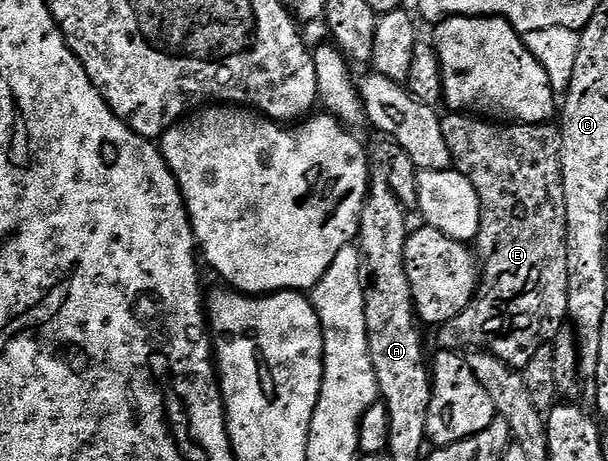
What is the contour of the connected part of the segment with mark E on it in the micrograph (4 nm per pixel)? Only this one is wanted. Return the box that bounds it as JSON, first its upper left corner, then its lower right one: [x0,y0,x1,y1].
[442,113,569,369]

